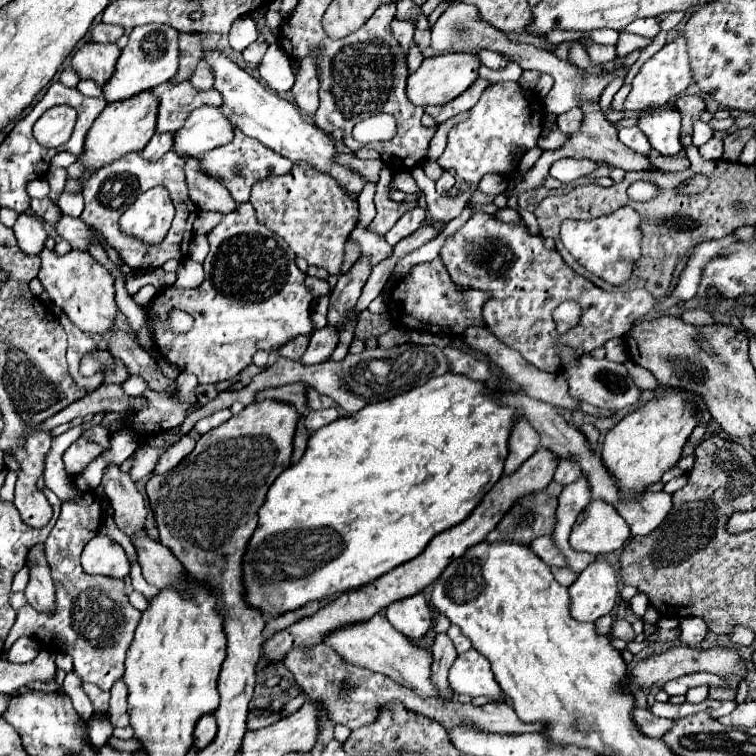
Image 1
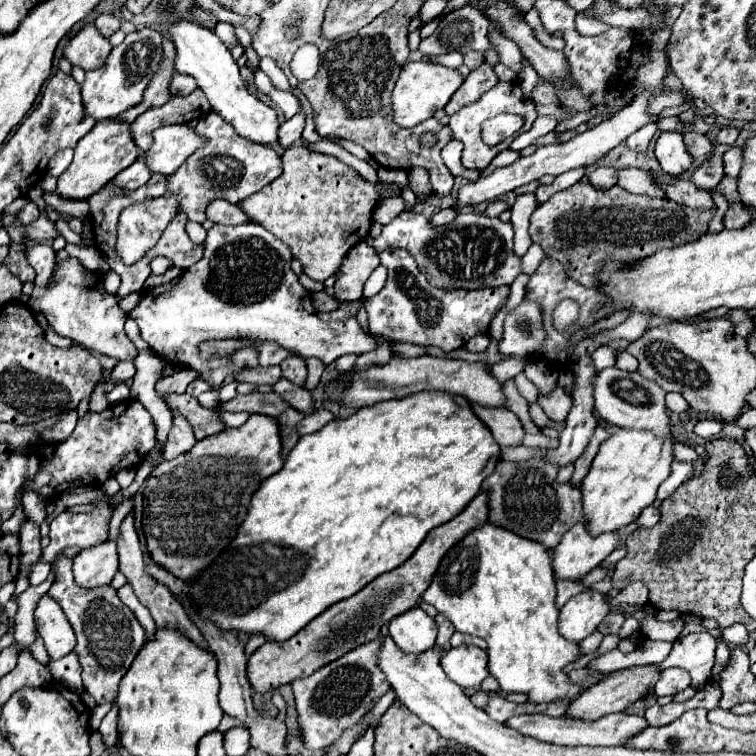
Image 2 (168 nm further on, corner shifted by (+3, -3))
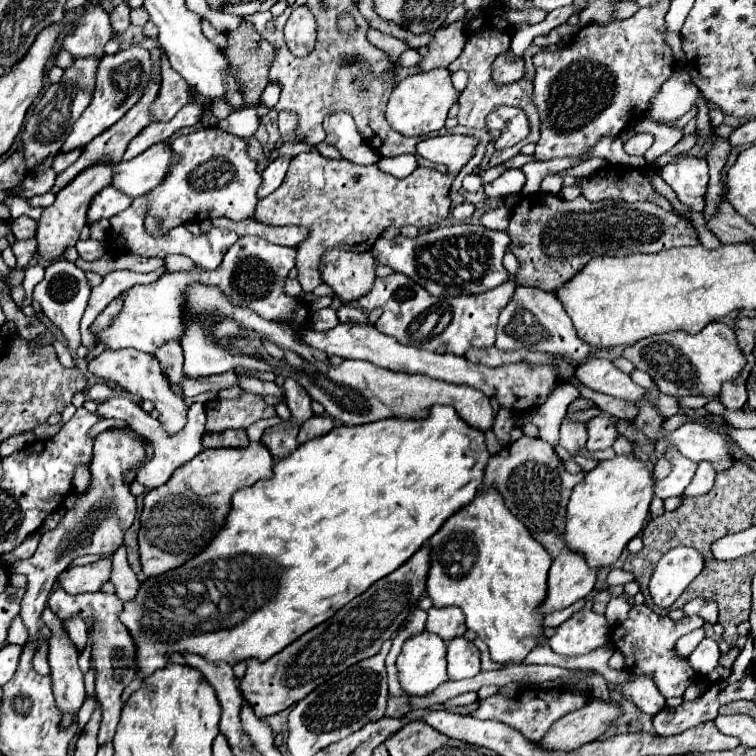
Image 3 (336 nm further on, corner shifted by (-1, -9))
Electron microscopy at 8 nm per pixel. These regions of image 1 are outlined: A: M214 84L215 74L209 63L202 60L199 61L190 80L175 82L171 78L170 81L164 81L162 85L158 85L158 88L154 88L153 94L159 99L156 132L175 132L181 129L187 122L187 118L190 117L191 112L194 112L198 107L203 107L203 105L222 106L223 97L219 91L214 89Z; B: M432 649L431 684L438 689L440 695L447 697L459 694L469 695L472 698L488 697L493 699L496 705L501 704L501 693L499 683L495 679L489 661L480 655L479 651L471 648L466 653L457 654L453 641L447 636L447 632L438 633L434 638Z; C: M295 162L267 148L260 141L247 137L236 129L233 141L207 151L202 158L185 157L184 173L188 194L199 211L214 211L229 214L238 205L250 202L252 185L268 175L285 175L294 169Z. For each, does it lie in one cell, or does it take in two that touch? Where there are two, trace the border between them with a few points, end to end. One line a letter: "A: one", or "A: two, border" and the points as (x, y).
A: two, border (190, 80), (198, 90), (213, 89)
B: two, border (458, 654), (450, 665), (447, 674), (447, 680), (454, 694)
C: two, border (200, 158), (199, 166), (212, 175), (238, 204)

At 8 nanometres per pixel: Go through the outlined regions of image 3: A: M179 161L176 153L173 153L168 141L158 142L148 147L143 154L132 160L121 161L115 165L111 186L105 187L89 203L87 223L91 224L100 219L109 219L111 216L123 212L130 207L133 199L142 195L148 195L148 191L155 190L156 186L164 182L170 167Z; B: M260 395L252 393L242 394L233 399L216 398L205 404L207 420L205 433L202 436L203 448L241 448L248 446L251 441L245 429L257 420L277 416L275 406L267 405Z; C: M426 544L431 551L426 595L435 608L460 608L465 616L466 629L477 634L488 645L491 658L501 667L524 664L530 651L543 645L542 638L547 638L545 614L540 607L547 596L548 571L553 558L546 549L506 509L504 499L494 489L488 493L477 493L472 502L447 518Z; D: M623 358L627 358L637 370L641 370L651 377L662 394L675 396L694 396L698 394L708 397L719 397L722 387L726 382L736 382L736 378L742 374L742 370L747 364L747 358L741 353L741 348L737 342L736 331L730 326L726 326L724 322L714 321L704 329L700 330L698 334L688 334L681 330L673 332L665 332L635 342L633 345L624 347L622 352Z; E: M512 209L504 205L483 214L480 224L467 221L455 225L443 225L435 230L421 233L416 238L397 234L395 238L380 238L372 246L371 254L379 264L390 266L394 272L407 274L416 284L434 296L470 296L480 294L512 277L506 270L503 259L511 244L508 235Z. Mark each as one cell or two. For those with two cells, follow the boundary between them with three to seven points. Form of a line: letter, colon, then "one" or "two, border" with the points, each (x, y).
A: two, border (111, 186), (114, 185), (133, 198)
B: two, border (244, 430), (229, 428), (219, 432), (206, 432)
C: one
D: one
E: two, border (480, 224), (482, 223), (491, 229), (504, 229), (506, 231)

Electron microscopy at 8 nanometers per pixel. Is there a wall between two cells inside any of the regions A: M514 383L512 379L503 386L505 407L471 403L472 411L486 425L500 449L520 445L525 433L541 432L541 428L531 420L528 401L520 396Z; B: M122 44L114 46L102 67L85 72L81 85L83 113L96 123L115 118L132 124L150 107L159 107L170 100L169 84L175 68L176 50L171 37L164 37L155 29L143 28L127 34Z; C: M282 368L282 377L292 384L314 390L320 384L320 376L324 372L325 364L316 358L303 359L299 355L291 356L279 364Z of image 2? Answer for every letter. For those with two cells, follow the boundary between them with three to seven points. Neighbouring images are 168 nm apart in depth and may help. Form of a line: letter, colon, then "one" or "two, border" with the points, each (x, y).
A: two, border (504, 408), (509, 409), (516, 416), (524, 433)
B: two, border (163, 38), (161, 61), (143, 90), (141, 100), (114, 117)
C: two, border (305, 359), (306, 373), (305, 386)

